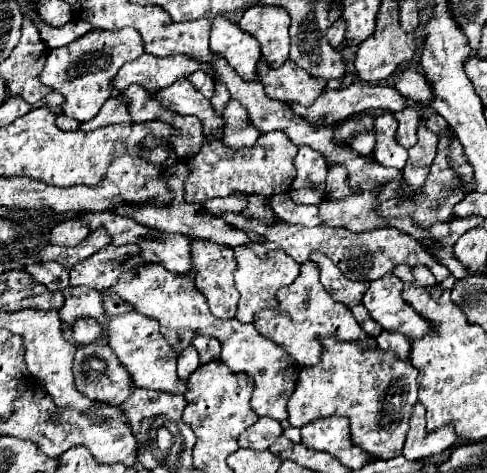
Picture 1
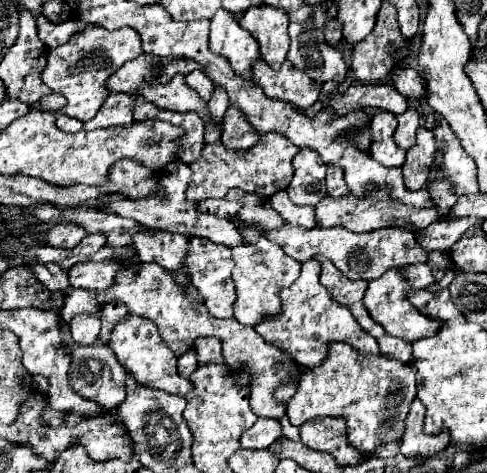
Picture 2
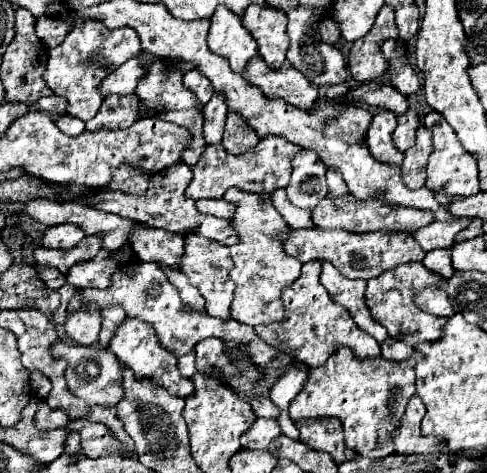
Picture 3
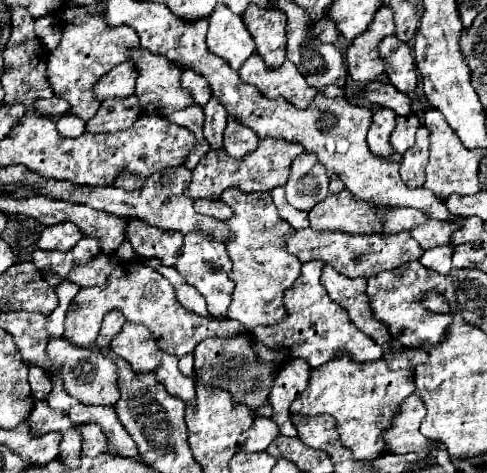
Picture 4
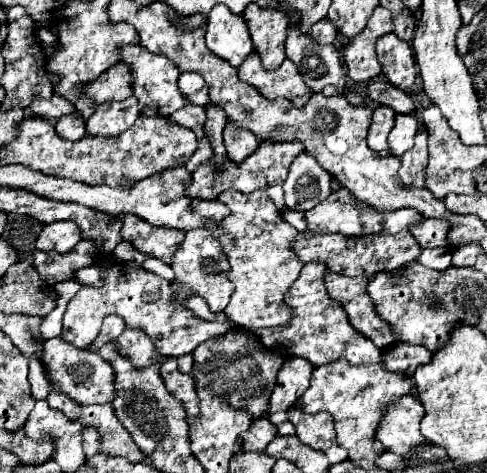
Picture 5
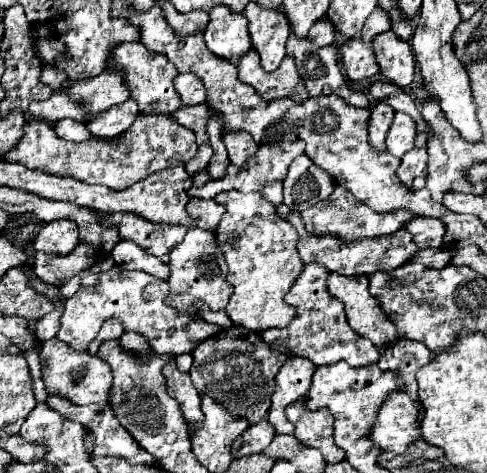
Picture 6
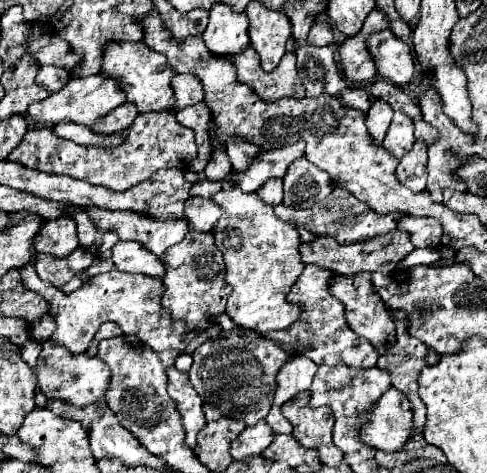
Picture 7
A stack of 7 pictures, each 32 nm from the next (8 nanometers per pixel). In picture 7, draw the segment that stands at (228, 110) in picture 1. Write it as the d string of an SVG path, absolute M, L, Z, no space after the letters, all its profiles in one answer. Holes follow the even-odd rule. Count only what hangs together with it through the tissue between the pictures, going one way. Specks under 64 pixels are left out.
M228 140L226 144L226 152L236 172L246 172L252 160L256 158L258 150L260 148L256 148L256 144L248 144L248 140Z

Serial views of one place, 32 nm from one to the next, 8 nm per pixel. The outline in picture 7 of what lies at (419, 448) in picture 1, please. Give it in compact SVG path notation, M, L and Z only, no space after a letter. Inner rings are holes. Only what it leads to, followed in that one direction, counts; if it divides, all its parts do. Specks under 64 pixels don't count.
M390 388L368 414L368 422L360 430L360 440L384 450L400 452L412 438L412 406L410 400Z

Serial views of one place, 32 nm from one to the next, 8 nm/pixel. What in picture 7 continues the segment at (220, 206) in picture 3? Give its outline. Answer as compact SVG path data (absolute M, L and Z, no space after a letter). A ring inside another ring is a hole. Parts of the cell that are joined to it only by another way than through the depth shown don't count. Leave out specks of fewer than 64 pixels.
M196 196L196 198L188 198L184 212L194 230L210 232L216 226L216 220L220 220L222 208L212 200L204 200Z

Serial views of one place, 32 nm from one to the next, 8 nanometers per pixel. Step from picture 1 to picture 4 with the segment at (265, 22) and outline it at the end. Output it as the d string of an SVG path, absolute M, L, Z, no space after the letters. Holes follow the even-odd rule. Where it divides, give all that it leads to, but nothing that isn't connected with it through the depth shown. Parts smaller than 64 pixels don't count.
M250 4L242 16L256 42L258 54L268 68L280 68L286 60L286 16L278 8L260 8Z

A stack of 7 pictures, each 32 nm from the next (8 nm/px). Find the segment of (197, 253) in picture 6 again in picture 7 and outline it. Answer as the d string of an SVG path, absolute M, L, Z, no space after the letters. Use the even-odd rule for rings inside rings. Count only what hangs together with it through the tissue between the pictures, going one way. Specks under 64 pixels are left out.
M188 230L186 238L168 248L168 252L164 254L164 264L166 264L166 276L162 278L166 292L162 296L162 304L164 308L172 310L172 318L174 320L186 320L186 324L192 326L200 326L200 328L208 328L204 334L196 334L196 332L188 332L186 334L186 342L188 342L188 354L192 354L200 344L204 344L206 340L210 340L212 336L220 334L220 326L212 324L208 320L208 314L222 314L226 308L226 300L232 292L232 286L226 284L224 280L224 258L222 252L216 248L212 234L210 232L198 232L198 230Z

